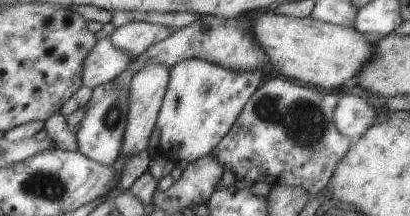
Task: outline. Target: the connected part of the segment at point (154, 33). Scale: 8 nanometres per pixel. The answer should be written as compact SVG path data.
M138 21L117 27L109 37L115 48L127 52L129 58L136 59L151 44L161 42L173 31L174 29L160 23Z

